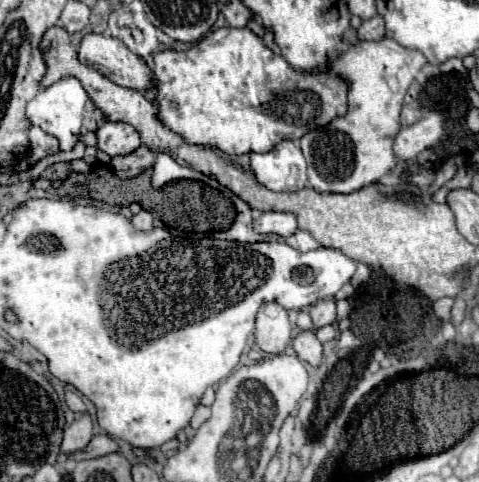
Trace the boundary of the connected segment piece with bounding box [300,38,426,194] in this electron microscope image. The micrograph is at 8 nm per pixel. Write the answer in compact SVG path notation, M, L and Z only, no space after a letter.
M384 38L378 42L358 42L354 48L350 48L344 56L340 56L334 62L334 70L340 78L344 78L350 84L348 92L348 114L342 118L332 120L326 128L306 132L300 140L302 154L308 162L308 184L316 192L338 192L348 194L354 192L366 184L378 182L380 176L392 172L396 168L398 158L394 156L394 136L400 132L400 108L404 94L408 86L412 84L416 72L426 64L426 58L422 52L404 48L392 38Z

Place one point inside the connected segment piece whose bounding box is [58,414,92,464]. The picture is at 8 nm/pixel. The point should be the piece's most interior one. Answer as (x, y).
(79, 433)

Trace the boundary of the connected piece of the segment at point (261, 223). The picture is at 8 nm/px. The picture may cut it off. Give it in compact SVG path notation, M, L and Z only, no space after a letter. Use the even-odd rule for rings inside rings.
M262 212L254 220L254 230L260 234L292 236L298 230L298 224L292 212Z

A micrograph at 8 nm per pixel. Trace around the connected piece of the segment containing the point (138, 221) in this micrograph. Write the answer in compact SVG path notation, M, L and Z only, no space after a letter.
M140 210L136 216L132 216L132 224L138 228L138 230L152 230L152 214L148 210Z

